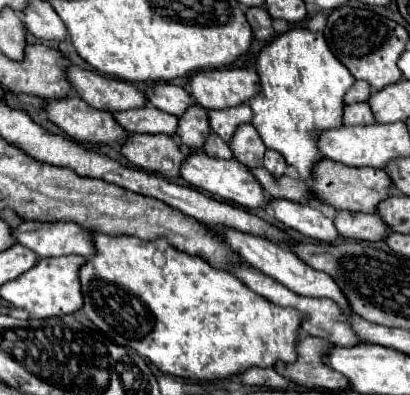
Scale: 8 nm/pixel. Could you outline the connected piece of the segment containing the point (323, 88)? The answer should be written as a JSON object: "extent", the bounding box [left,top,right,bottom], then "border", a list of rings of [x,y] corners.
{"extent":[250,28,354,182],"border":[[[292,28],[292,30],[276,36],[258,54],[258,74],[260,74],[262,92],[250,100],[250,108],[254,112],[252,126],[258,130],[258,134],[262,136],[262,140],[268,148],[280,152],[284,156],[284,160],[298,170],[302,180],[312,182],[314,180],[314,176],[312,176],[314,162],[322,160],[322,154],[318,152],[320,132],[338,128],[342,124],[342,110],[344,110],[342,96],[354,84],[354,76],[350,74],[350,70],[346,70],[346,66],[342,66],[342,62],[338,62],[338,58],[334,58],[334,54],[330,52],[322,34],[304,30],[304,28]]]}

